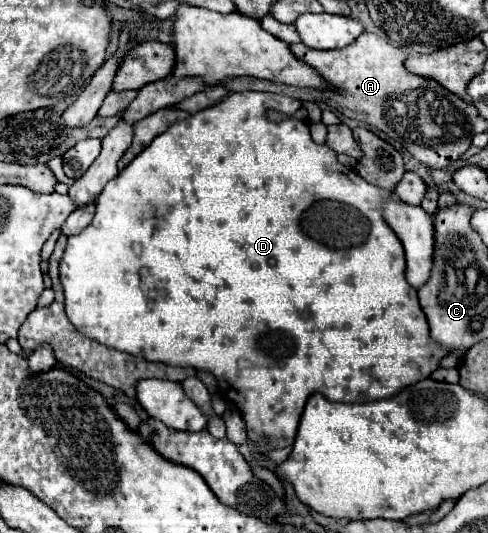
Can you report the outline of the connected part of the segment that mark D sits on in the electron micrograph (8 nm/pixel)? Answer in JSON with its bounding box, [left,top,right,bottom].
[60,92,448,452]

